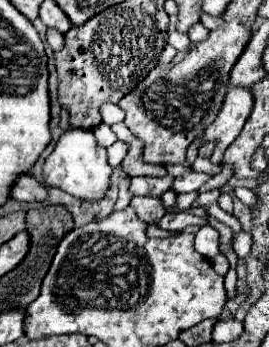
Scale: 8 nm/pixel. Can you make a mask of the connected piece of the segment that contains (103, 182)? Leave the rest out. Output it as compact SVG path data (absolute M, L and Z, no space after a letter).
M72 127L70 131L62 133L54 153L44 163L44 181L50 187L58 187L72 197L84 201L100 201L110 189L110 175L112 167L108 165L106 149L96 143L92 131L84 131L78 127Z

